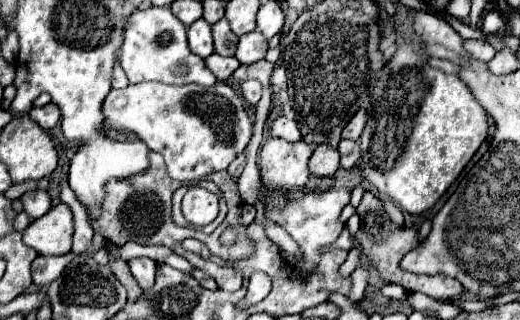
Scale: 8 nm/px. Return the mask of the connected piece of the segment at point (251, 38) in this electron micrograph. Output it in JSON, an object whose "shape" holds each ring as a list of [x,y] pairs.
{"shape":[[[253,30],[253,32],[239,38],[235,58],[241,64],[253,64],[253,62],[263,60],[267,50],[269,50],[269,44],[265,42],[265,36],[259,30]]]}

